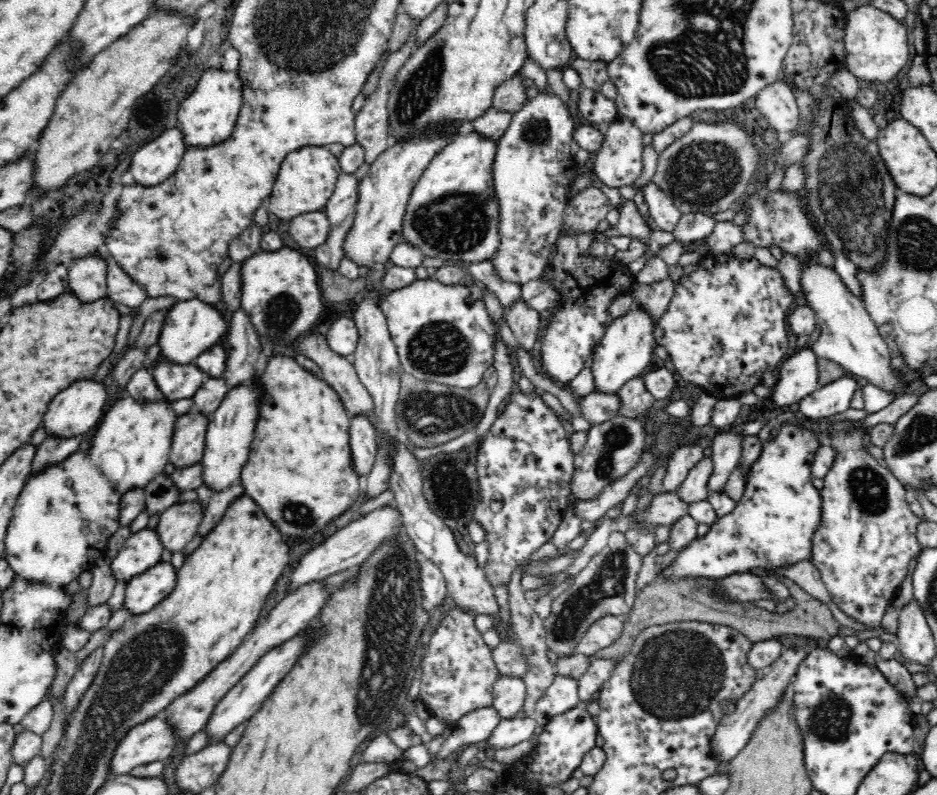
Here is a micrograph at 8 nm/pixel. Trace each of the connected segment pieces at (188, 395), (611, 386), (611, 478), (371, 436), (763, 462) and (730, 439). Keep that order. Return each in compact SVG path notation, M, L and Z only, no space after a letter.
M161 356L151 374L168 401L192 399L206 379L204 371L194 363L178 365L163 360Z
M642 308L631 309L626 316L616 318L593 350L589 366L596 393L617 394L626 382L642 376L652 367L652 352L658 345L655 326L649 312Z
M620 415L602 424L591 425L586 430L586 444L576 455L574 474L571 480L573 498L577 500L595 499L605 486L622 478L640 462L644 454L644 421Z
M358 415L351 419L349 443L354 460L354 470L360 477L367 476L376 463L377 444L374 427L368 423L368 417Z
M788 423L784 425L779 431L773 432L776 434L776 437L769 437L768 431L761 431L762 435L761 441L763 442L762 454L758 458L758 462L751 466L751 471L749 472L749 477L745 482L745 489L743 492L743 497L740 502L735 504L734 510L719 518L715 523L713 523L709 531L703 537L696 537L696 540L693 540L688 546L685 546L677 556L672 560L671 564L668 565L664 570L659 574L664 581L679 581L682 579L720 579L732 574L747 572L752 568L762 568L764 570L772 571L772 568L776 566L788 566L788 564L796 564L800 560L804 560L812 550L812 534L816 533L816 528L820 524L820 512L822 508L822 497L820 497L820 491L818 488L815 488L810 483L811 478L811 463L814 462L814 456L817 454L818 446L820 443L814 437L814 432L806 430L804 428L798 428L798 426Z
M732 429L717 434L707 445L712 460L712 472L708 478L708 495L721 493L730 473L739 464L741 456L740 442L742 437L732 435Z

